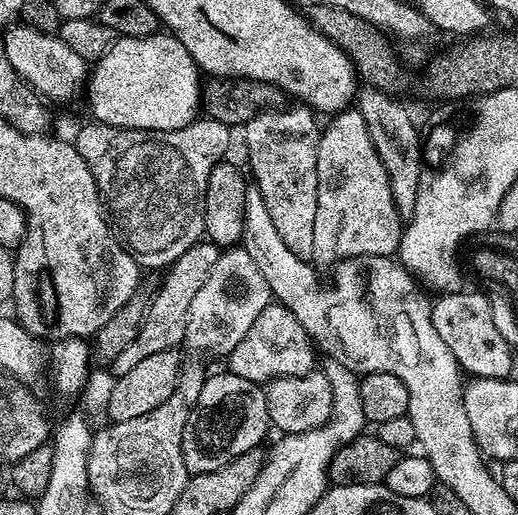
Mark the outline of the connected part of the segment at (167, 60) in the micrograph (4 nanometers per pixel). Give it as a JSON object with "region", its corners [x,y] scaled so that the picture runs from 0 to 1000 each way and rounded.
{"region":[[[299,64],[276,76],[222,74],[216,95],[180,124],[162,163],[162,186],[174,198],[174,216],[183,233],[218,247],[253,247],[272,254],[330,254],[355,250],[386,223],[392,155],[363,95],[326,64]]]}

